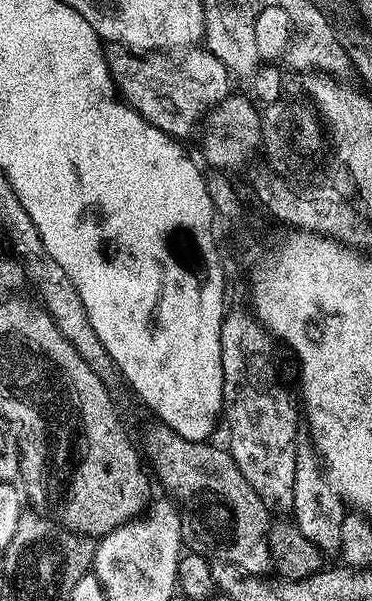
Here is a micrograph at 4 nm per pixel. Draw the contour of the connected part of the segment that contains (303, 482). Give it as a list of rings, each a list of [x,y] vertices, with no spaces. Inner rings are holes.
[[[298,443],[295,458],[295,498],[291,519],[303,534],[303,538],[307,538],[307,542],[316,544],[323,554],[340,553],[343,542],[343,518],[346,514],[346,501],[337,495],[333,483],[325,475],[324,467],[312,443]]]

